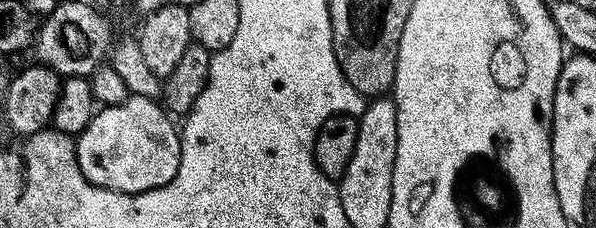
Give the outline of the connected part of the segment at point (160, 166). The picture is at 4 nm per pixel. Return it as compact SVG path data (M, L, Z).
M130 94L122 103L105 105L75 139L76 161L94 186L125 192L149 192L166 186L178 174L181 138L167 109L145 95Z

